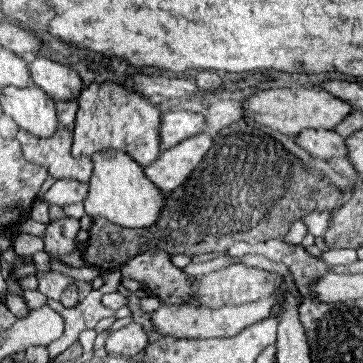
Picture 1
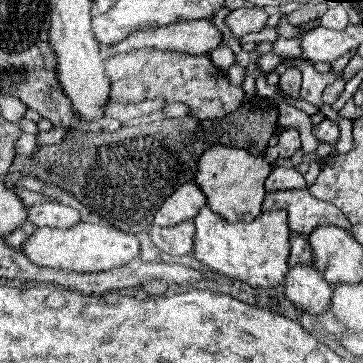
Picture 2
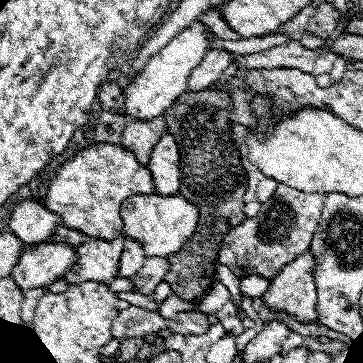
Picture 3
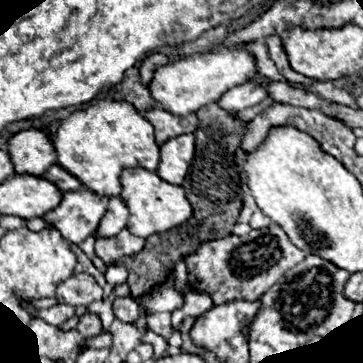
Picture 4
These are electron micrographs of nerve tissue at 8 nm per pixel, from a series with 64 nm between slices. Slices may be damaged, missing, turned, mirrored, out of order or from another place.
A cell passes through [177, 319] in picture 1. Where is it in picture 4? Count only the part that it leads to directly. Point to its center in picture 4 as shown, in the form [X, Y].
[222, 329]

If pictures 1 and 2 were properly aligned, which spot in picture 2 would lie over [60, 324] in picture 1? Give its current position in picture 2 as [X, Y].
[311, 42]

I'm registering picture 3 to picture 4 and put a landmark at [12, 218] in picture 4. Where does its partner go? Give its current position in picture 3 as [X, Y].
[41, 288]

